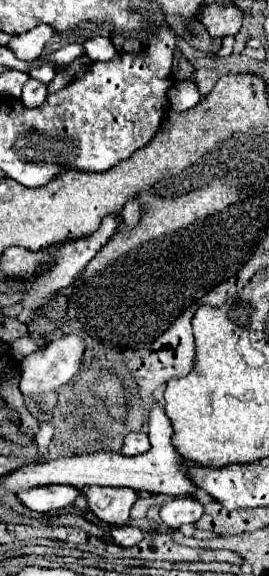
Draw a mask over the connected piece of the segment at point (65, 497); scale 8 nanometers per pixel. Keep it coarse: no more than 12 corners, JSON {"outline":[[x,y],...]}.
{"outline":[[44,485],[18,493],[32,511],[74,505],[80,489]]}

